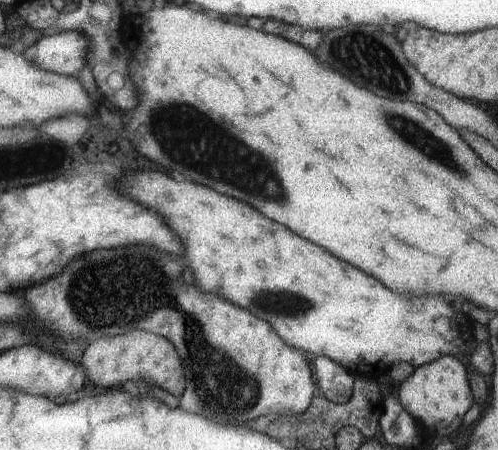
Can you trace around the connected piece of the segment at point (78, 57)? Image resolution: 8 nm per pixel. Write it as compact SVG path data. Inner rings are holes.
M60 31L45 34L34 45L34 63L44 71L58 71L58 75L74 75L84 65L84 49L90 47L90 39L80 31Z

